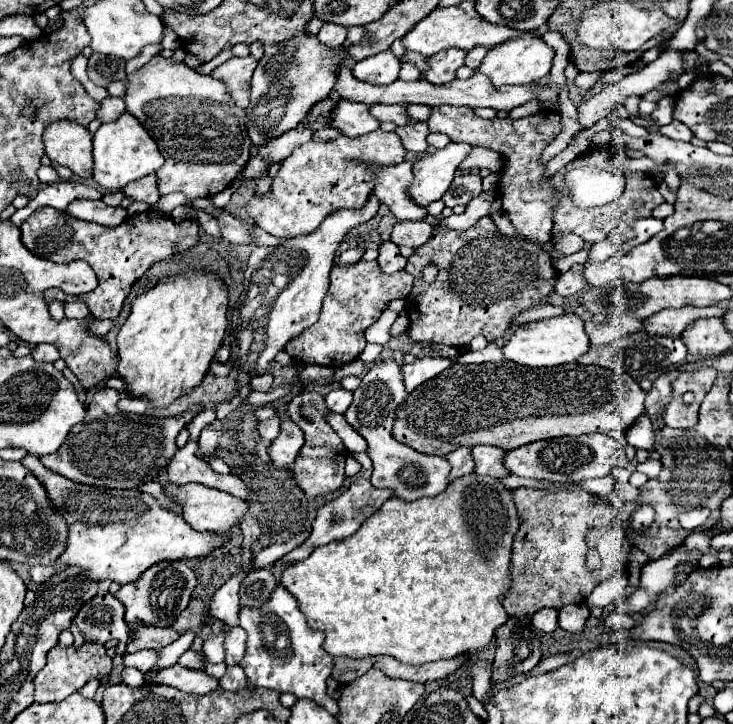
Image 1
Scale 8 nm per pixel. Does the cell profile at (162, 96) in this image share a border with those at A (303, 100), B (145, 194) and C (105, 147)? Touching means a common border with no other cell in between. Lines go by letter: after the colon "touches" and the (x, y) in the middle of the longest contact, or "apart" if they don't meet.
A: touches (246, 128)
B: touches (156, 185)
C: touches (151, 137)

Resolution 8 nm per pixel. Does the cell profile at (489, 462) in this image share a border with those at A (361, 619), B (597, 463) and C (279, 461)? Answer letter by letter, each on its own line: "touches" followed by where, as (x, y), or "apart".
A: touches (487, 475)
B: touches (503, 463)
C: apart

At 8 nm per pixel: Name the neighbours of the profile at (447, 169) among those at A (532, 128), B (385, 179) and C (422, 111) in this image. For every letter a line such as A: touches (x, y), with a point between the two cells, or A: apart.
A: touches (461, 142)
B: touches (410, 185)
C: apart

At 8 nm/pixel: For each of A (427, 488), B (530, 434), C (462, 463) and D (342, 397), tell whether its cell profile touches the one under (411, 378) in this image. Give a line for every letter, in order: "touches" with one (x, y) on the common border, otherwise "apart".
A: touches (402, 379)
B: touches (430, 379)
C: apart
D: apart

